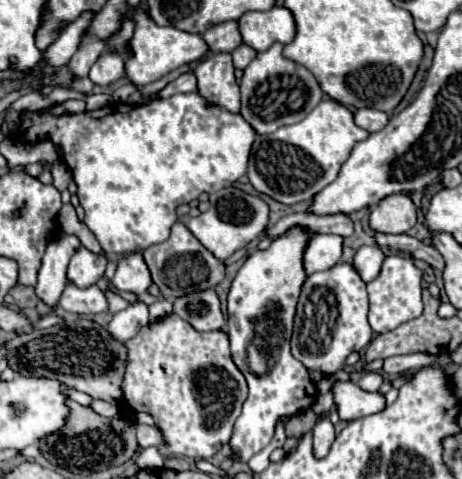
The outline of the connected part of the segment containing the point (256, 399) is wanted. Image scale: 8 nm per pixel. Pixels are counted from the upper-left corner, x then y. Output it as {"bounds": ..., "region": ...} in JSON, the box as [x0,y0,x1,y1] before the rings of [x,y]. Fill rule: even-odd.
{"bounds":[226,226,318,462],"region":[[[302,226],[288,228],[284,234],[274,238],[266,250],[254,252],[246,258],[228,292],[226,332],[230,336],[232,360],[246,376],[250,388],[248,400],[242,406],[242,414],[234,424],[234,434],[230,440],[236,458],[244,462],[248,462],[254,454],[270,444],[276,420],[280,416],[294,416],[296,412],[310,408],[318,394],[318,388],[310,380],[308,370],[290,352],[298,292],[306,280],[302,252],[306,250],[310,238],[312,232]],[[248,352],[262,352],[268,358],[266,364],[260,370],[254,370],[250,366]]]}

